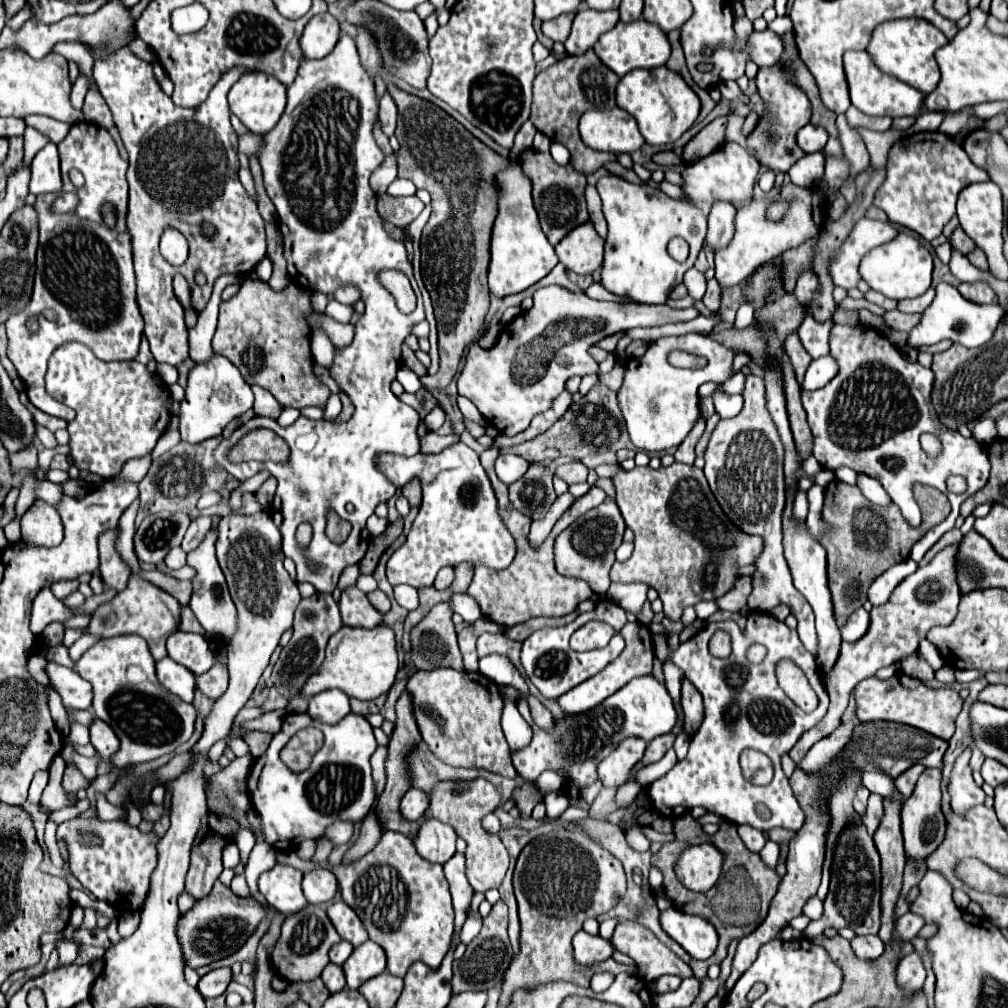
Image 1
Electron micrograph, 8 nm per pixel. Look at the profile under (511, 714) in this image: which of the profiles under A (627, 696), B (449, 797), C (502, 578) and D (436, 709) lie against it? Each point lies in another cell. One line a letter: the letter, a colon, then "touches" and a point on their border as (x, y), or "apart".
A: touches (528, 725)
B: apart
C: apart
D: touches (500, 718)

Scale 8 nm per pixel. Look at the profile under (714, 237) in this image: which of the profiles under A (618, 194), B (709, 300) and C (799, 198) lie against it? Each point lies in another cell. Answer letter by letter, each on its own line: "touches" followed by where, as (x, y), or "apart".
A: touches (709, 213)
B: apart
C: touches (734, 231)

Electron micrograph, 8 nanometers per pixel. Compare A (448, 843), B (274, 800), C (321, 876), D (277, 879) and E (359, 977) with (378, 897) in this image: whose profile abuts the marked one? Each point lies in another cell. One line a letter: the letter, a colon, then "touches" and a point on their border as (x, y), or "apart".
A: touches (422, 856)
B: touches (286, 850)
C: touches (327, 869)
D: touches (292, 866)
E: touches (382, 949)

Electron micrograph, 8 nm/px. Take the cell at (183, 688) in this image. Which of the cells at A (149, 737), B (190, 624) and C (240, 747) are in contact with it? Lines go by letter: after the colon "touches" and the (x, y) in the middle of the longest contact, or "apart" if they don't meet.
A: touches (166, 688)
B: apart
C: apart

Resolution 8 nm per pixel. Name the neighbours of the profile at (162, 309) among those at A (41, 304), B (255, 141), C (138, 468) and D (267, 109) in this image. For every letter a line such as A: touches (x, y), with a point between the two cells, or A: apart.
A: touches (131, 249)
B: touches (237, 142)
C: apart
D: touches (229, 89)

